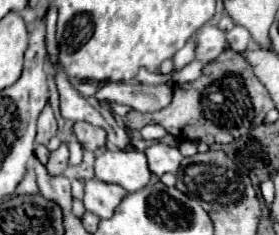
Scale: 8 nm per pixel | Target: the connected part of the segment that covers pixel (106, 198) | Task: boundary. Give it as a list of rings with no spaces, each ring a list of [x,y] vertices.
[[[89,179],[85,181],[85,209],[101,219],[109,219],[117,205],[123,201],[127,191],[121,185],[113,183],[103,183],[99,179]]]

